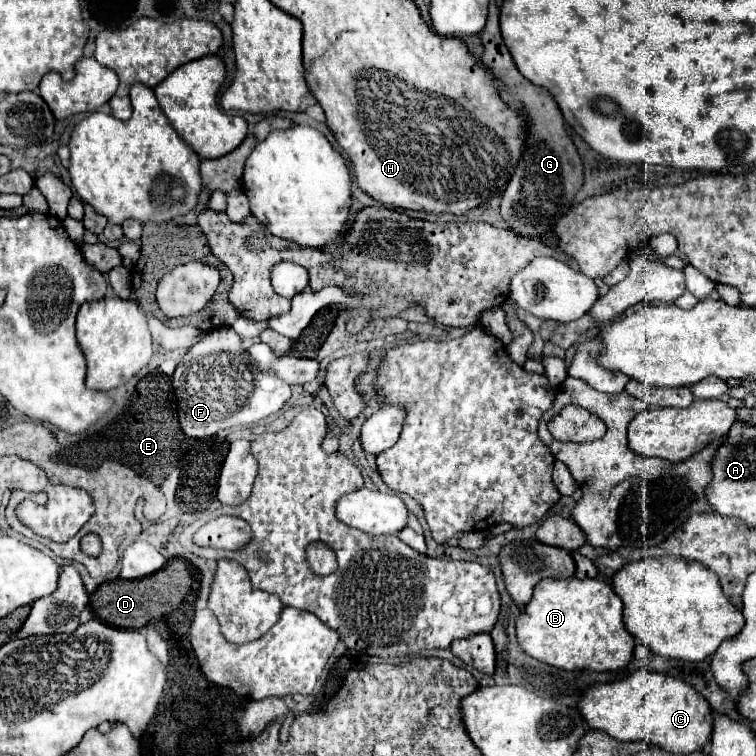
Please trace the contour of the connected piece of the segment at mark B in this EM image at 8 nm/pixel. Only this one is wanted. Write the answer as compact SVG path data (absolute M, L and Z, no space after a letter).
M600 578L540 580L534 588L532 600L528 602L528 606L524 606L524 610L518 616L516 636L526 654L560 670L618 670L630 662L634 650L634 638L622 624L622 600L616 596L612 586Z

